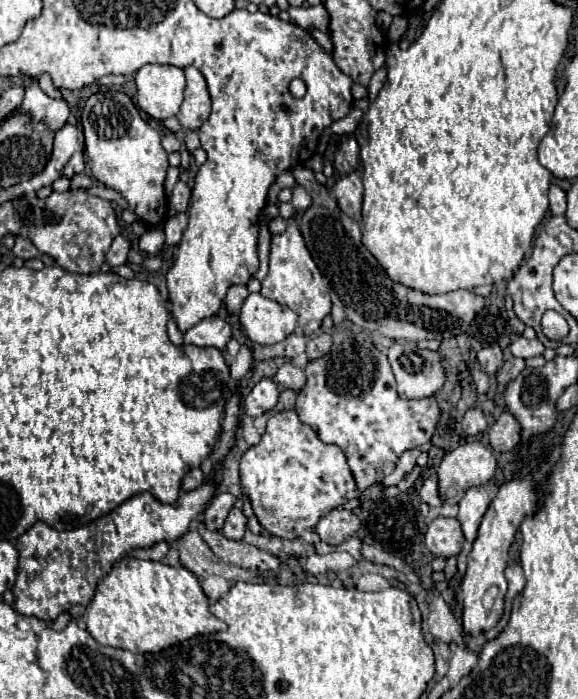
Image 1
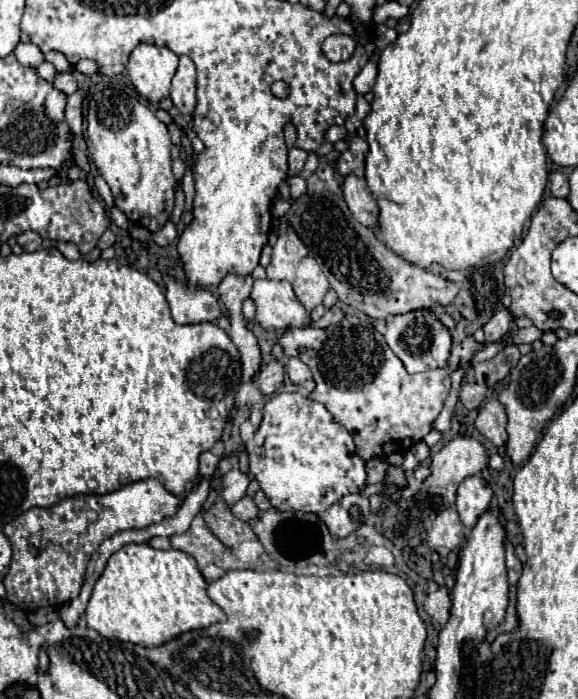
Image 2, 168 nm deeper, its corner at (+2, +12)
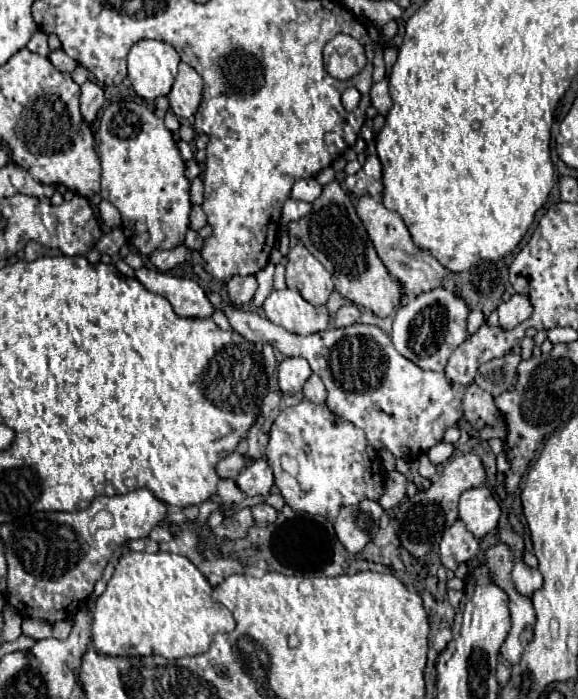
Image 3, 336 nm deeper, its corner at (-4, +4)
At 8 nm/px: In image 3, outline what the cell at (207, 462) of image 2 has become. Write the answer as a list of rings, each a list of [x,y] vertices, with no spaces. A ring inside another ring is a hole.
[[[233,452],[227,458],[219,460],[219,464],[215,468],[217,476],[219,478],[235,478],[235,476],[239,476],[239,472],[243,470],[243,460],[245,460],[245,456],[237,454],[237,452]]]

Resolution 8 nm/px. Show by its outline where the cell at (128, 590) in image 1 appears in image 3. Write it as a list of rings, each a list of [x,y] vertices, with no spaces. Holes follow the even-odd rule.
[[[127,552],[119,558],[105,592],[95,600],[93,610],[93,644],[107,656],[151,656],[159,654],[167,660],[195,656],[207,652],[217,632],[231,632],[235,620],[231,612],[211,598],[211,584],[185,556],[171,552]]]

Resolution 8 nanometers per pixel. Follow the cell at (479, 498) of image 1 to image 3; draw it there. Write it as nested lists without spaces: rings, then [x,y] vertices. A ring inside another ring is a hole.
[[[485,486],[469,488],[459,500],[459,518],[467,524],[467,530],[475,538],[483,538],[497,526],[501,508],[493,498],[491,490]]]

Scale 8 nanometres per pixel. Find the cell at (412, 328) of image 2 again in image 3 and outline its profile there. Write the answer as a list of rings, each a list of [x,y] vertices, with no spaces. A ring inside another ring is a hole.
[[[435,288],[431,292],[419,294],[413,300],[407,300],[397,310],[391,332],[393,346],[401,356],[409,358],[419,368],[443,372],[451,352],[467,338],[467,330],[465,330],[467,314],[469,314],[467,304],[443,288]]]

